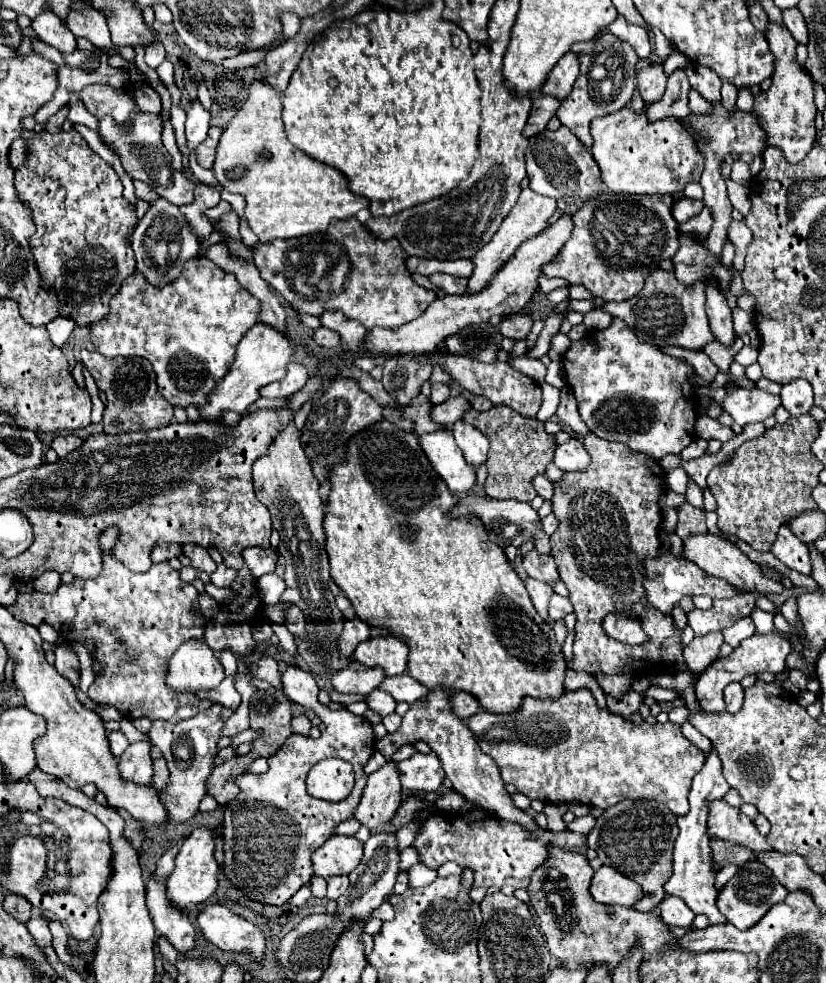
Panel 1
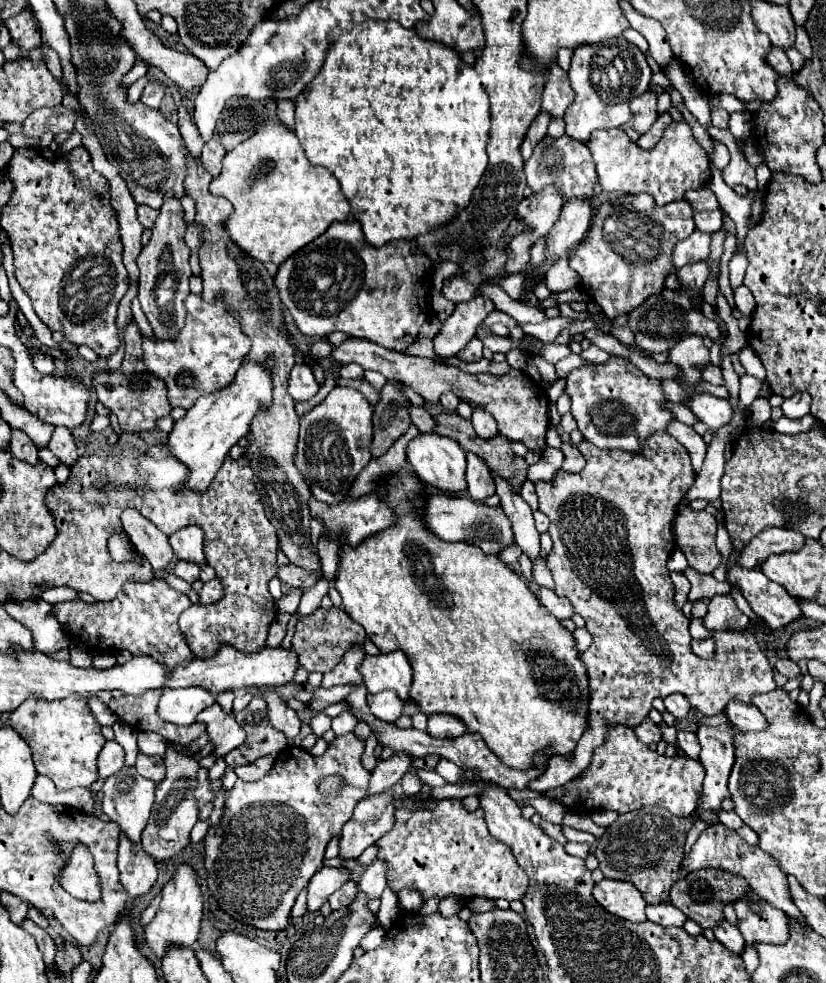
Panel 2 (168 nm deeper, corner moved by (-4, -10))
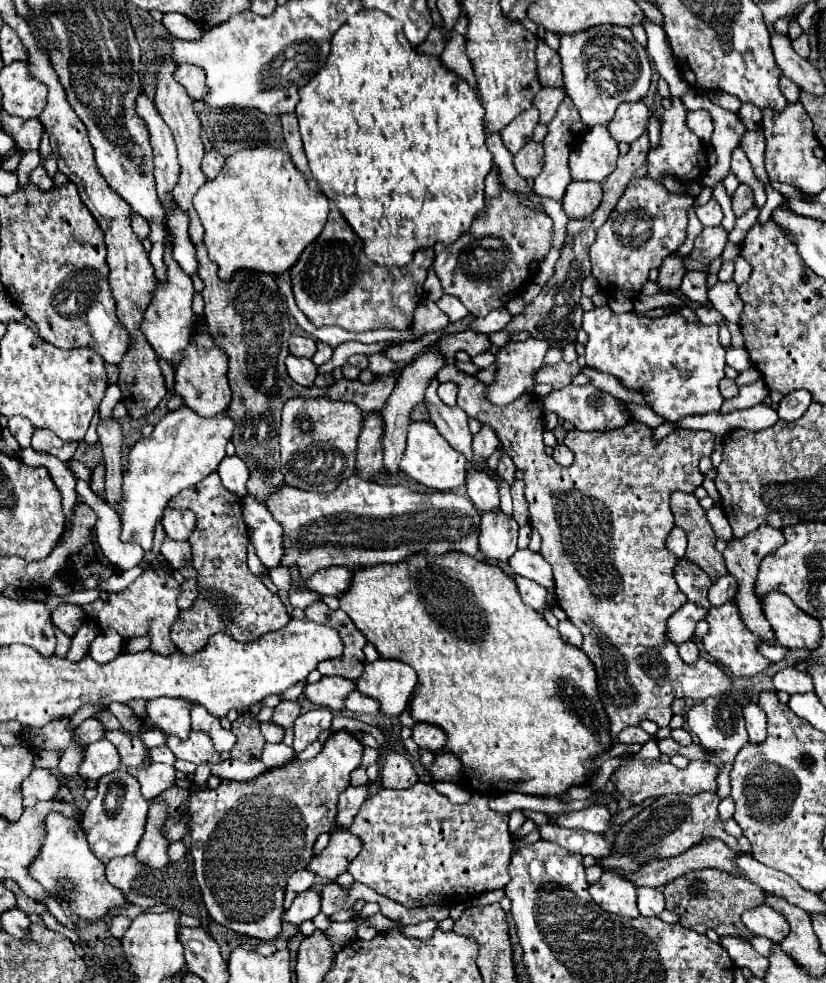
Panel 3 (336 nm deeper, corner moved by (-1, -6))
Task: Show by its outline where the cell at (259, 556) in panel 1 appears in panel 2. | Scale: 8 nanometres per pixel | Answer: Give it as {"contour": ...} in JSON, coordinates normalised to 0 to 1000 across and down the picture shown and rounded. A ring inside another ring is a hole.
{"contour":[[[343,576],[338,578],[335,582],[338,590],[352,598],[364,598],[364,600],[374,600],[377,596],[381,596],[389,588],[391,588],[391,582],[377,582],[377,580],[367,580],[362,576]]]}

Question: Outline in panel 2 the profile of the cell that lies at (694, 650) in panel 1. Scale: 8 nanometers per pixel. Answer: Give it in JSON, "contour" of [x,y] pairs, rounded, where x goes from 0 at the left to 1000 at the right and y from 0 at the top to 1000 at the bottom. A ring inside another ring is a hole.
{"contour":[[[839,651],[837,653],[837,661],[846,667],[846,669],[863,669],[866,667],[866,651]]]}

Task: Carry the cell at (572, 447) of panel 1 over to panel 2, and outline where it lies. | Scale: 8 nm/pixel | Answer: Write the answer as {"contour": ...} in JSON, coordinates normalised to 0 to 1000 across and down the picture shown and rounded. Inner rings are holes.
{"contour":[[[682,452],[679,460],[684,462],[684,468],[682,468],[682,474],[679,474],[684,480],[701,480],[706,476],[708,466],[694,452]]]}

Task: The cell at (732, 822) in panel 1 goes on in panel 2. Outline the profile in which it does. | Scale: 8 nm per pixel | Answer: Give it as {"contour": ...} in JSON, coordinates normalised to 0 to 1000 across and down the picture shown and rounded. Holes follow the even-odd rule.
{"contour":[[[875,838],[858,840],[858,842],[854,842],[854,846],[849,846],[846,855],[841,857],[841,863],[837,863],[837,871],[827,873],[824,883],[832,883],[832,887],[841,887],[841,885],[849,885],[849,883],[873,883],[873,885],[880,885],[885,889],[900,891],[907,897],[909,905],[919,914],[924,914],[926,918],[931,918],[933,922],[943,924],[955,934],[962,934],[967,940],[975,942],[972,930],[965,926],[965,922],[960,920],[960,916],[955,911],[953,891],[948,889],[943,879],[938,879],[938,875],[933,875],[933,871],[929,867],[900,857],[897,850],[892,850],[890,844],[883,844]]]}

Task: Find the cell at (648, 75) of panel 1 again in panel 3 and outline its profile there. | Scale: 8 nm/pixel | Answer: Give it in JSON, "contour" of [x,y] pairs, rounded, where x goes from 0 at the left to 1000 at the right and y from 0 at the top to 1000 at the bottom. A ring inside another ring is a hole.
{"contour":[[[780,102],[772,104],[755,104],[746,112],[743,122],[736,126],[736,132],[748,144],[765,144],[770,142],[785,126],[785,108]]]}

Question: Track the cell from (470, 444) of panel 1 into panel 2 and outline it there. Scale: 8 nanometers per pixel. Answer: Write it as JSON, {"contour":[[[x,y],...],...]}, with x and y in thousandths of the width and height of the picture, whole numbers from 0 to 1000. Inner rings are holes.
{"contour":[[[565,460],[563,486],[565,486],[565,501],[573,509],[587,509],[594,503],[599,503],[599,490],[590,478],[590,472],[573,460]]]}

